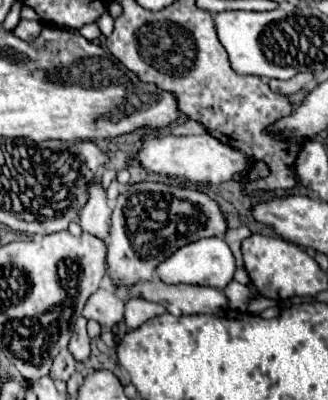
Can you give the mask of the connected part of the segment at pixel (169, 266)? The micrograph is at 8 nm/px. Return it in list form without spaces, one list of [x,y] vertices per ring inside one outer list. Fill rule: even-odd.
[[[209,237],[209,239],[201,239],[177,249],[169,259],[165,259],[157,267],[157,275],[161,281],[173,283],[173,285],[187,283],[187,285],[205,285],[205,287],[225,289],[225,285],[233,281],[235,269],[237,269],[237,263],[229,245],[219,237]]]

